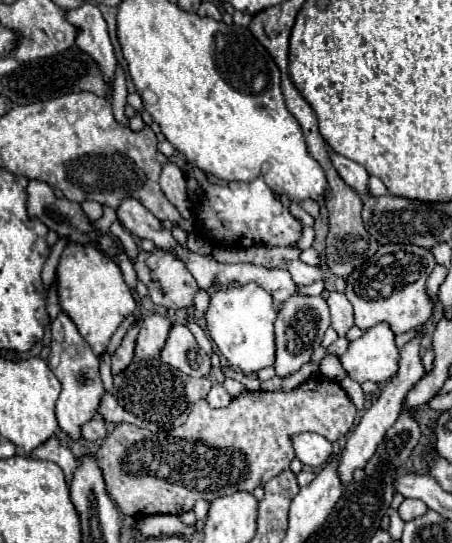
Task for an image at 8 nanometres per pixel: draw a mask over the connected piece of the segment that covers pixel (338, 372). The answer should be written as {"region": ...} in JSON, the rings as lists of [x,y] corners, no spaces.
{"region":[[[324,355],[320,361],[320,373],[332,381],[342,381],[346,377],[338,355]]]}

